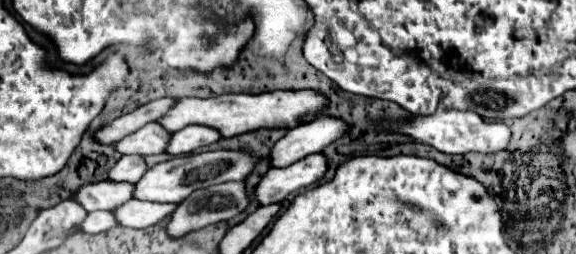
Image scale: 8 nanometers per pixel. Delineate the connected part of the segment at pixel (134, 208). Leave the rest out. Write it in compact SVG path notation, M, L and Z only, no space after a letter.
M131 199L123 203L123 207L115 209L115 215L123 227L145 229L161 223L175 209L177 209L177 203L153 203L153 201Z

